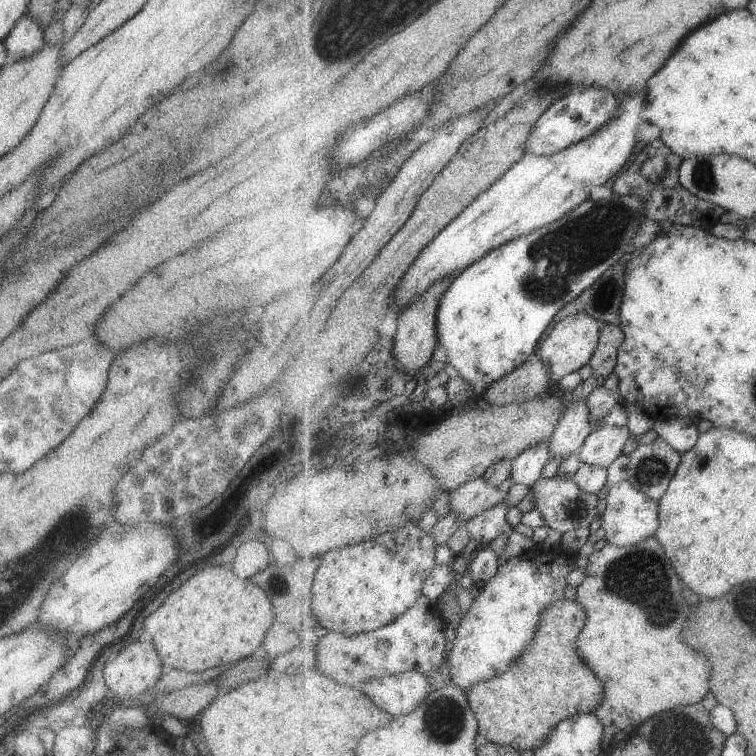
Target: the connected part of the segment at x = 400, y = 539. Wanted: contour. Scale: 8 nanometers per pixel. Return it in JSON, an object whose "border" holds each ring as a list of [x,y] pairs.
{"border":[[[409,523],[393,533],[385,533],[357,546],[329,550],[323,566],[317,570],[313,583],[313,612],[318,620],[319,632],[341,633],[353,636],[376,631],[394,623],[423,596],[427,578],[435,568],[437,538],[431,532],[421,530],[416,523]]]}

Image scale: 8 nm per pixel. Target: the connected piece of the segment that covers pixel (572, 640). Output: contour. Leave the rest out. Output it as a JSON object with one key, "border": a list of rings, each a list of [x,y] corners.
{"border":[[[561,599],[544,612],[540,631],[528,651],[503,674],[481,681],[465,690],[471,708],[475,711],[480,730],[489,742],[507,745],[518,750],[538,749],[560,722],[575,715],[594,713],[605,700],[603,684],[596,672],[582,659],[578,642],[588,623],[587,609],[577,600]]]}

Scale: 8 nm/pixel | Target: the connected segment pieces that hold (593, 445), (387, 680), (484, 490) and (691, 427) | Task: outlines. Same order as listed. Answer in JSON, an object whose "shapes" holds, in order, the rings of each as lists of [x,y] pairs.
{"shapes":[[[[605,425],[587,437],[579,450],[581,463],[598,467],[610,467],[611,463],[624,452],[627,440],[632,435],[628,425]]],[[[415,671],[373,679],[360,688],[381,710],[394,717],[413,712],[435,690],[428,675]]],[[[482,477],[470,480],[450,492],[451,510],[459,514],[463,525],[486,510],[497,506],[513,486],[514,480],[509,477],[500,486],[491,486]]],[[[688,417],[659,419],[653,429],[681,454],[691,450],[701,434],[698,424],[693,424]]]]}

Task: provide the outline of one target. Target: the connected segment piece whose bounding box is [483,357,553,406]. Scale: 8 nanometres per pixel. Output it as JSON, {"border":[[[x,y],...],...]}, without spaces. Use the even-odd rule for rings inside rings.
{"border":[[[535,357],[502,380],[496,380],[491,387],[487,388],[483,397],[491,405],[522,403],[539,397],[541,392],[547,390],[552,379],[549,365]]]}

